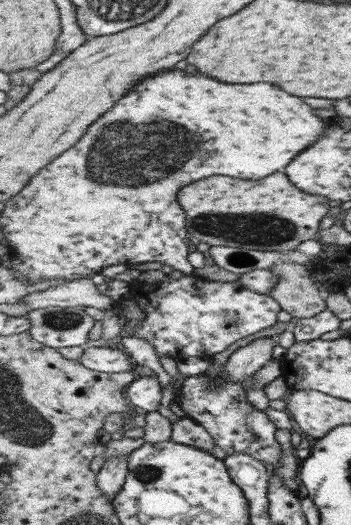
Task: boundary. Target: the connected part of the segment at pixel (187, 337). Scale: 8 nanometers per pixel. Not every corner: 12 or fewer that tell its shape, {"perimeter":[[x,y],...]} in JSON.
{"perimeter":[[165,275],[125,296],[158,358],[210,361],[279,322],[241,280]]}

